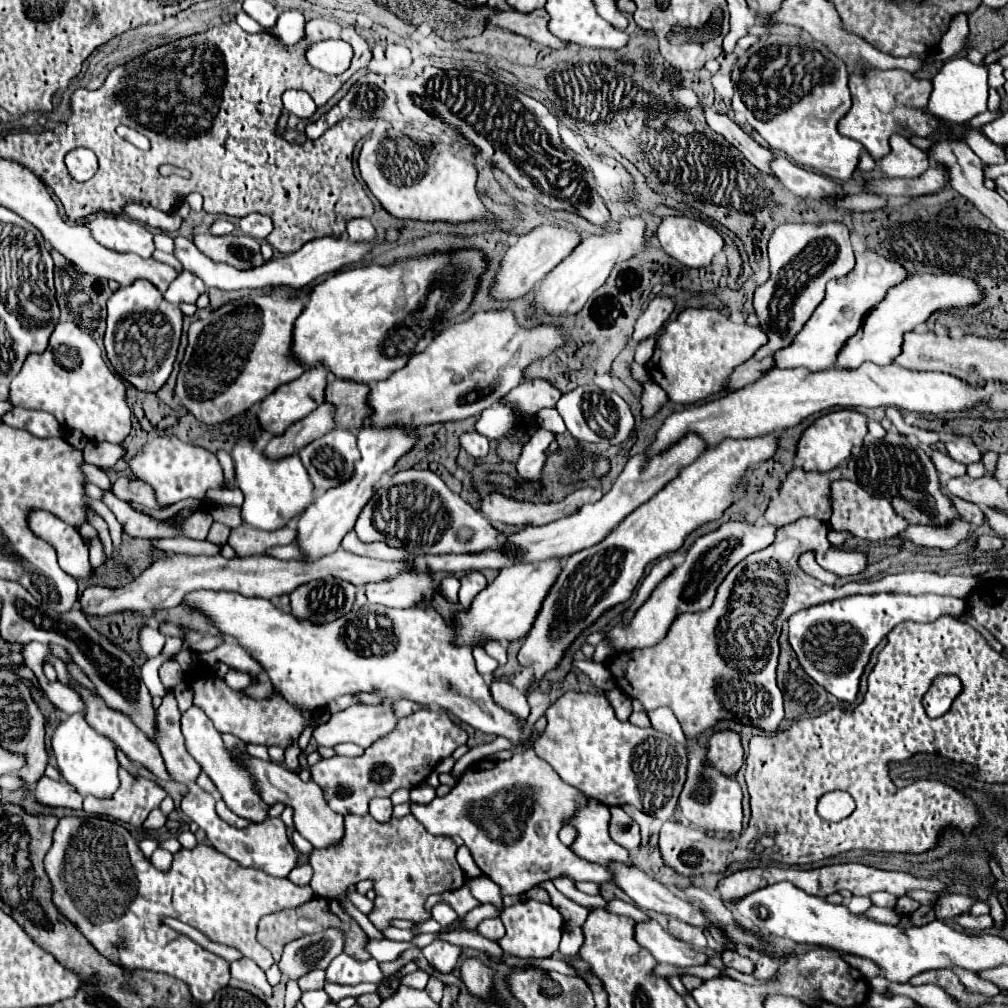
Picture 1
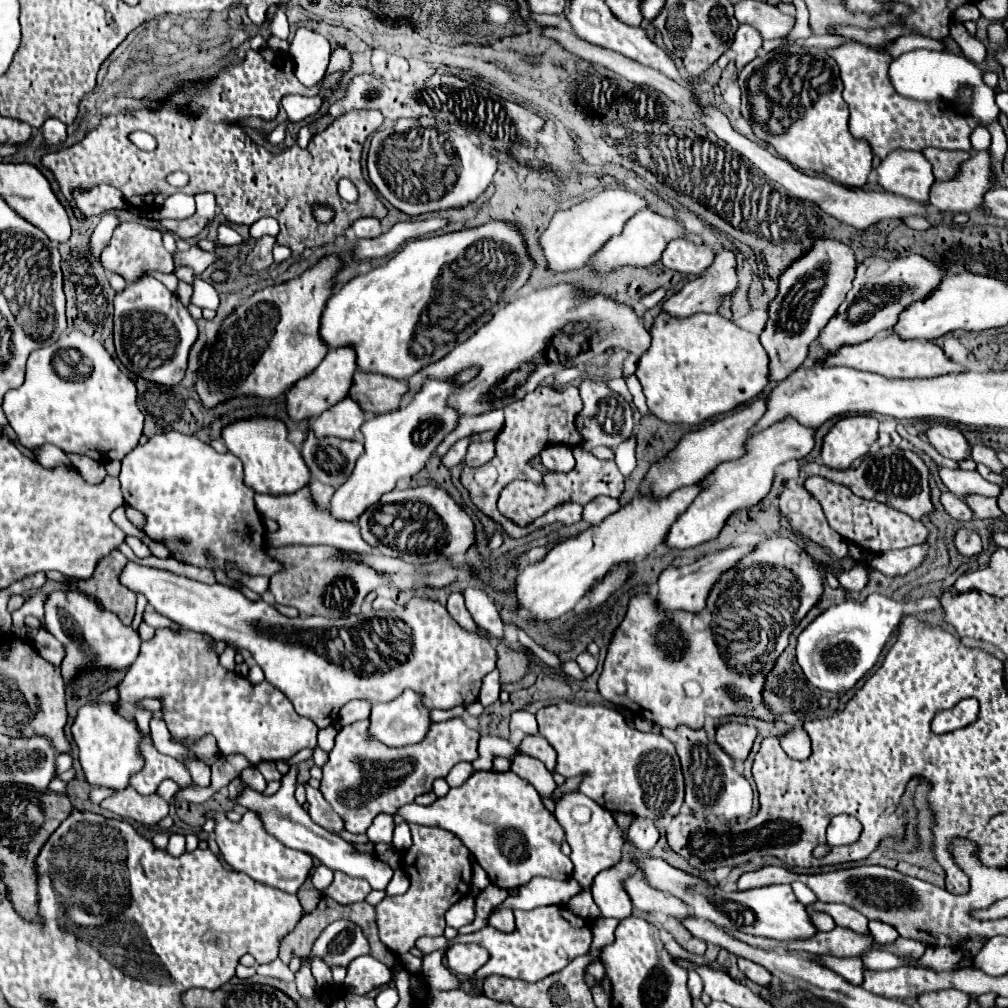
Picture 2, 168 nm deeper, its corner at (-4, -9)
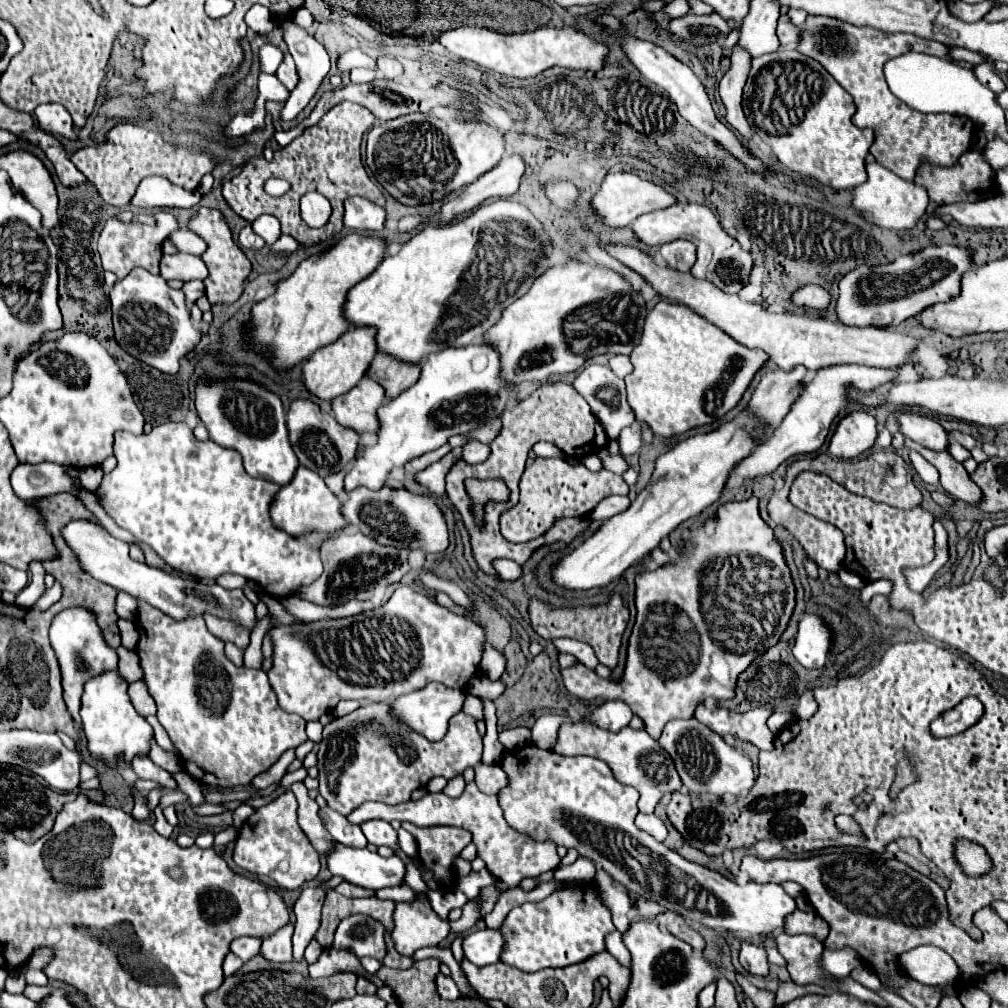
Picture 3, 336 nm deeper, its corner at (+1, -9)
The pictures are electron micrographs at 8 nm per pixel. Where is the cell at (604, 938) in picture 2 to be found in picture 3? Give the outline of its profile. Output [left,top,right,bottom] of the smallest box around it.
[607,930,631,968]

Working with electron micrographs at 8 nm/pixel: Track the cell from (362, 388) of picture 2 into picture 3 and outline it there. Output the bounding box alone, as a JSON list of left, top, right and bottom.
[367,352,421,398]

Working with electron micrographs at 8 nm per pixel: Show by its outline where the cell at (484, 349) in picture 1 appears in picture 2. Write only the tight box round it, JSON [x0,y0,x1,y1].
[404,284,650,416]

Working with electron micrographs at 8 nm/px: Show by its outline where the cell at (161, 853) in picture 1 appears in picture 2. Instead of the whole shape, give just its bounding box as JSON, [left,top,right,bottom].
[166,834,184,856]

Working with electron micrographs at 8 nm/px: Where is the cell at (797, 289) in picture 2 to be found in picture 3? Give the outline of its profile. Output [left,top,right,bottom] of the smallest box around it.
[793,284,831,310]

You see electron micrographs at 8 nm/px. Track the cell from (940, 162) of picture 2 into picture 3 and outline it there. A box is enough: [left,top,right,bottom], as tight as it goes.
[915,150,997,206]

